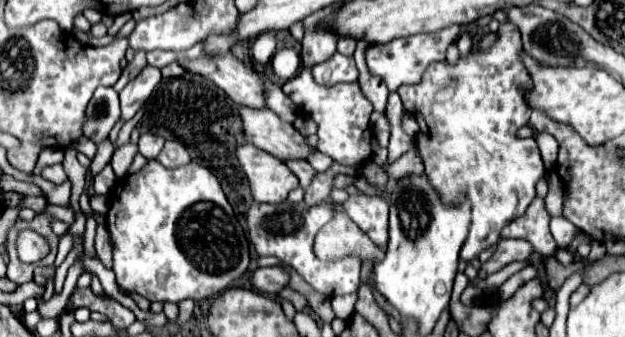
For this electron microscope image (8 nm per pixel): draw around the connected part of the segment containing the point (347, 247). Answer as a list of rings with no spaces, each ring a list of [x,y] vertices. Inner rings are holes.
[[[340,204],[336,206],[336,216],[326,224],[314,242],[314,252],[320,260],[338,260],[346,254],[358,254],[362,260],[372,258],[374,262],[382,260],[384,250],[380,250],[356,224],[344,214]]]

